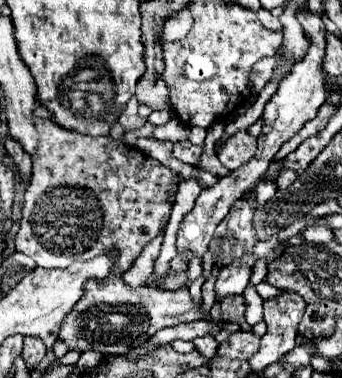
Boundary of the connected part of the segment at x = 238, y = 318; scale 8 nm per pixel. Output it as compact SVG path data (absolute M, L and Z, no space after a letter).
M235 295L235 297L223 299L221 305L219 305L219 309L221 309L221 319L223 321L235 321L235 323L241 325L243 331L251 331L251 325L243 317L243 313L245 313L243 295Z

